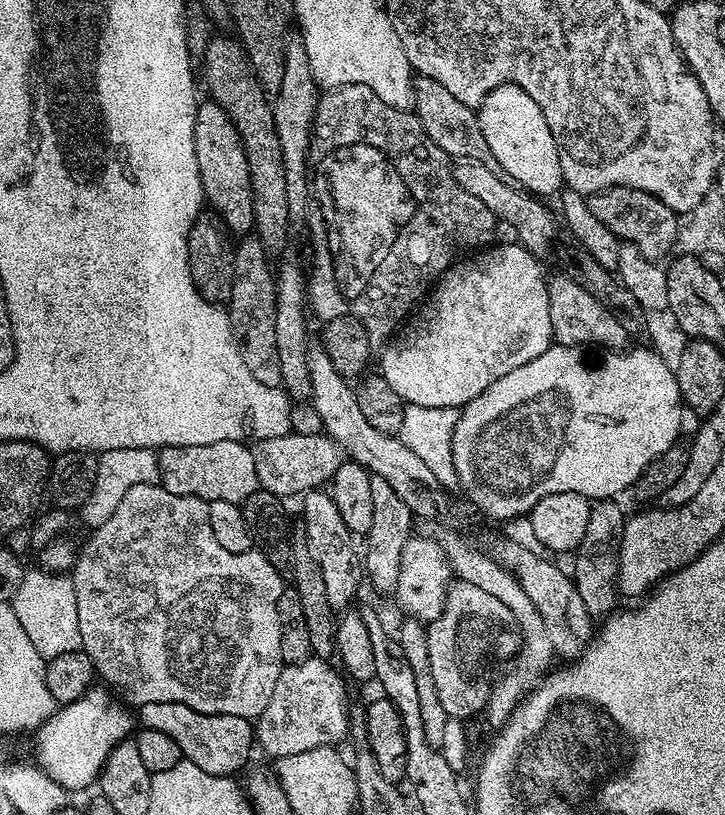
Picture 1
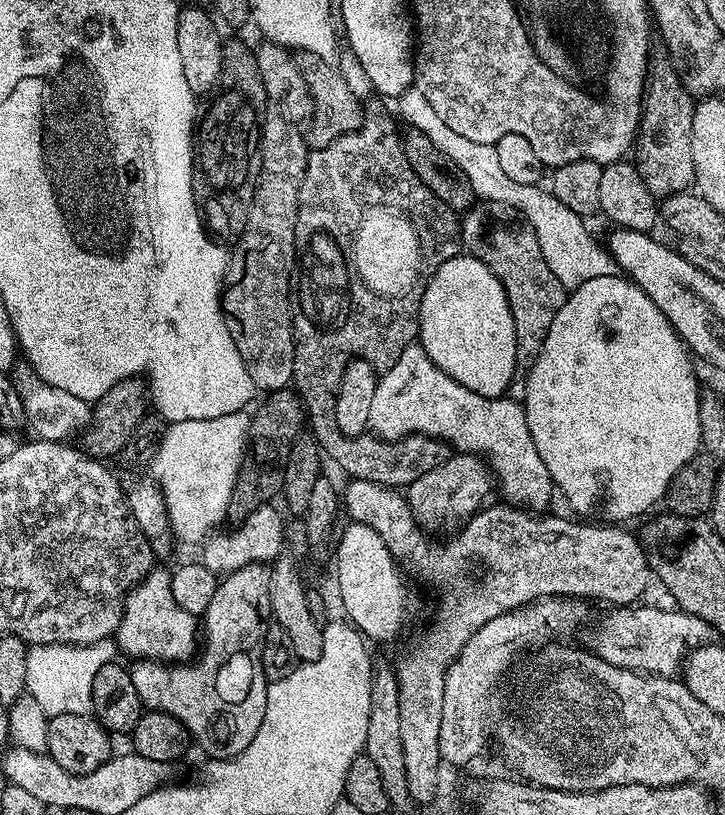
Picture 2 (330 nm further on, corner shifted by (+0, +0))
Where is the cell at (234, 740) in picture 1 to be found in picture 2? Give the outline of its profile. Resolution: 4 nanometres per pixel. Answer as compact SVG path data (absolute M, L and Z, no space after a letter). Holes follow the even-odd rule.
M264 562L247 564L227 573L217 583L214 598L210 598L210 606L202 614L202 647L195 659L191 662L136 660L130 668L134 690L138 690L141 705L149 712L165 712L178 718L178 722L182 722L182 726L186 726L192 735L195 747L200 747L212 760L228 760L242 754L242 750L254 742L254 734L258 734L258 726L262 726L262 718L266 714L270 681L264 676L262 646L272 620L271 581L272 569Z

